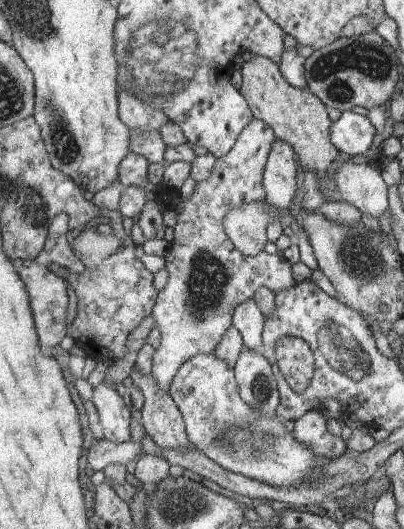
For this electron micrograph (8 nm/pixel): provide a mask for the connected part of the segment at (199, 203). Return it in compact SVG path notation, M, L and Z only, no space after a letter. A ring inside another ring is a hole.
M254 118L240 134L231 152L217 159L212 176L197 185L189 199L162 187L162 191L172 194L167 200L178 219L174 226L173 245L166 256L168 283L160 291L153 310L163 339L156 348L152 374L165 391L170 392L172 381L185 362L196 355L216 350L233 325L236 307L254 297L260 287L271 288L277 293L296 284L288 259L265 251L255 256L244 256L224 230L224 218L234 206L261 202L268 212L276 214L272 224L266 228L266 240L274 242L281 234L281 218L288 210L280 210L267 202L264 184L265 168L276 139L275 130L267 122Z

